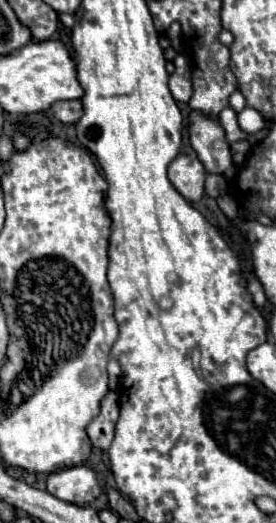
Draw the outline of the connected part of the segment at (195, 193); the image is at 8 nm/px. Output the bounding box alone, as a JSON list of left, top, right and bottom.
[169,154,205,202]

